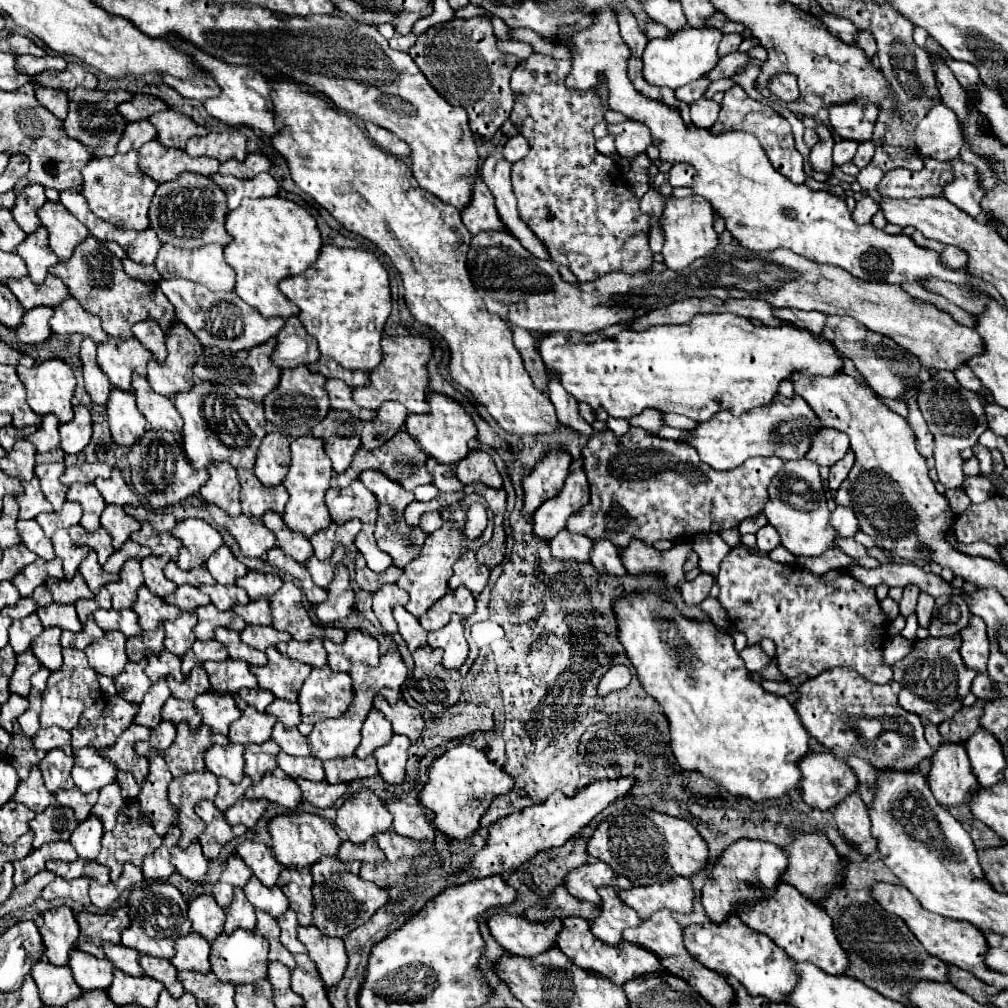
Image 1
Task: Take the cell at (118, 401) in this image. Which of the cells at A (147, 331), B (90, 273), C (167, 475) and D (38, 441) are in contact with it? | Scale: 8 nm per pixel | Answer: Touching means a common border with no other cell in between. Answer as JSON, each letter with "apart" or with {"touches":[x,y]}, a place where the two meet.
{"A":"apart","B":"apart","C":{"touches":[140,439]},"D":"apart"}

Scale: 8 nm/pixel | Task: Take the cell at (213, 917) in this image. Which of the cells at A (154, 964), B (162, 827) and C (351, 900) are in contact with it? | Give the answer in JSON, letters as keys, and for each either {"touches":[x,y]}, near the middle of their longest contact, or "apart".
{"A":"apart","B":"apart","C":"apart"}

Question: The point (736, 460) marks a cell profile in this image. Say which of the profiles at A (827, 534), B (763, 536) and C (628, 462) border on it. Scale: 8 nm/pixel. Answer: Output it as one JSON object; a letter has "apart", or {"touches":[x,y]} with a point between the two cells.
{"A":{"touches":[795,460]},"B":"apart","C":{"touches":[729,469]}}

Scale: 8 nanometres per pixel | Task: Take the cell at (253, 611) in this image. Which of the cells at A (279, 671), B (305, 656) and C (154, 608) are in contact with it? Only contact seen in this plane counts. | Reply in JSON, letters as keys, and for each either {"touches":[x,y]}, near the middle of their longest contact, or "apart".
{"A":"apart","B":"apart","C":"apart"}

